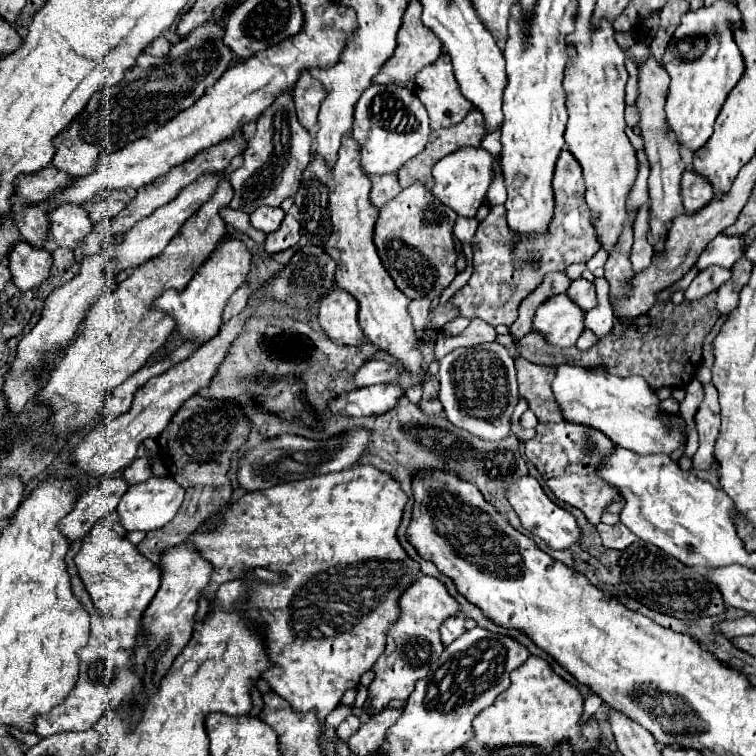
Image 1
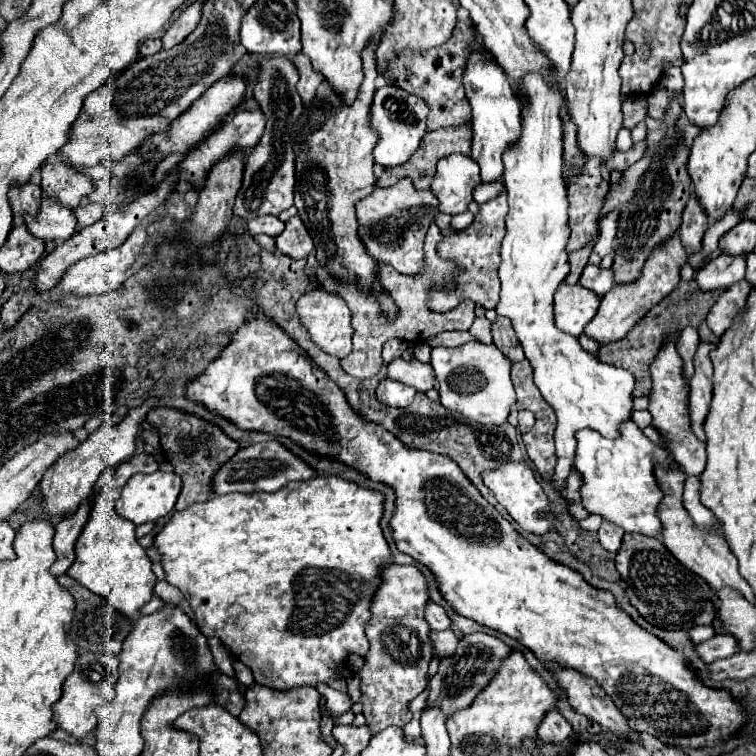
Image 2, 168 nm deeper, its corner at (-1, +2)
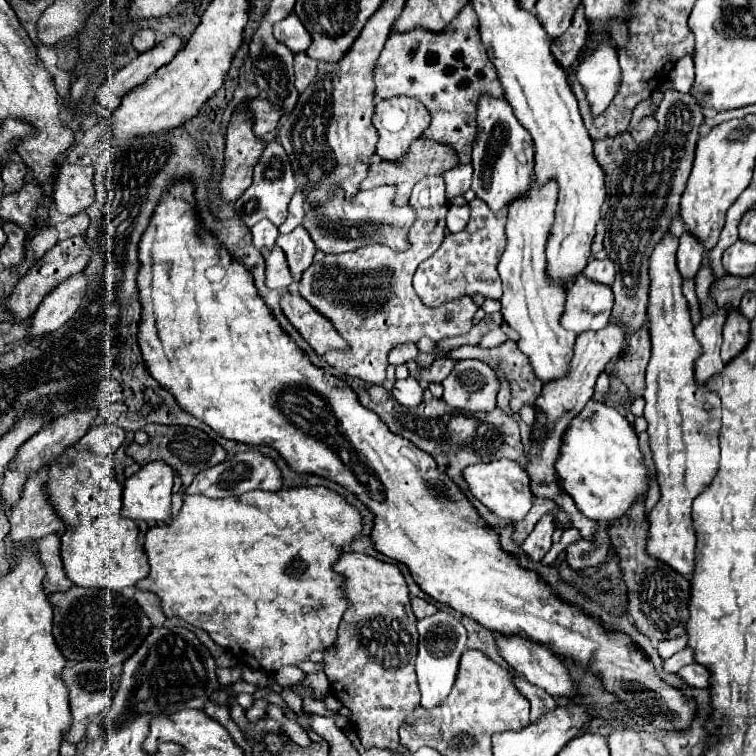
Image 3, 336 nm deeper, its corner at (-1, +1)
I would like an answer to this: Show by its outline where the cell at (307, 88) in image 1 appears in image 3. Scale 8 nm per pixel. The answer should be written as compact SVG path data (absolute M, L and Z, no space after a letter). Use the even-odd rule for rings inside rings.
M297 53L295 55L295 87L297 87L297 91L303 93L315 75L317 75L317 61L307 57L305 53Z

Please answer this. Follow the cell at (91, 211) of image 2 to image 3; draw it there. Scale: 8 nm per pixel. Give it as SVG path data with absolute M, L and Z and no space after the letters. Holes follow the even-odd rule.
M81 211L77 215L71 215L65 221L55 225L55 229L59 231L59 241L75 237L75 235L81 235L81 233L87 231L87 227L89 227L89 215L85 211Z

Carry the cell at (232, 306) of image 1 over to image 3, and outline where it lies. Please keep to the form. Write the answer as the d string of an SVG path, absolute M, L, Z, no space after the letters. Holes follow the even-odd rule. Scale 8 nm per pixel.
M99 425L99 427L91 427L85 433L85 437L79 441L79 445L97 455L109 457L119 449L123 439L125 439L125 433L117 425Z

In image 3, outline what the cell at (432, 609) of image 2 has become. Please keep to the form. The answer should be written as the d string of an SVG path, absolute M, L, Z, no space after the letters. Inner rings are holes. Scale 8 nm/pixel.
M413 597L411 603L413 603L413 613L415 613L417 619L423 619L423 617L433 615L433 613L439 611L433 603L429 603L429 601L425 601L425 599L419 599L419 597Z

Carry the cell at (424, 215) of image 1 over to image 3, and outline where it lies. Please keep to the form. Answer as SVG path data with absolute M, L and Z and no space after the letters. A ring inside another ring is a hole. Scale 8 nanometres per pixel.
M395 185L377 187L371 191L357 193L351 201L343 197L343 193L335 193L333 201L327 201L321 207L307 207L303 227L309 231L311 239L323 253L343 253L353 251L369 243L389 245L393 251L405 251L409 249L407 233L413 225L413 219L417 219L417 211L411 205L397 207L393 205L395 197Z

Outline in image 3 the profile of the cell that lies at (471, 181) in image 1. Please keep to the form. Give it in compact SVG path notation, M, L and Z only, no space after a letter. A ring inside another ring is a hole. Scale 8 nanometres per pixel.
M461 163L443 173L447 201L453 201L455 197L459 197L471 189L471 175L473 175L471 165L461 165Z

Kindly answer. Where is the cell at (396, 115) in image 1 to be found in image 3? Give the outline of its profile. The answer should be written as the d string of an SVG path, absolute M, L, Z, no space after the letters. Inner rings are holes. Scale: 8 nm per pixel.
M393 97L393 99L381 99L375 105L375 115L373 115L373 125L379 131L379 143L377 143L377 155L383 161L397 161L401 159L411 143L423 135L423 131L429 127L429 111L425 109L423 103L419 103L413 97Z

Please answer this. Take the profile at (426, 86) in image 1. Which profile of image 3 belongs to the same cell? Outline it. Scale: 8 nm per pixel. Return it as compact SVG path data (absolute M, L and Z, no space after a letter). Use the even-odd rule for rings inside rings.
M465 5L439 35L427 29L391 33L375 67L375 95L381 99L409 95L421 101L431 113L431 125L423 135L451 145L461 163L471 161L471 145L477 133L475 105L483 93L503 97L497 71L479 39L479 21L471 5Z

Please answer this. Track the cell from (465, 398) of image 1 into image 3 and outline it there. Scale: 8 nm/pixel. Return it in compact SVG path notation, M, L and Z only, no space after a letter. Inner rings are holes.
M461 359L453 373L441 383L443 401L453 409L469 413L493 411L497 407L499 379L495 371L479 359Z

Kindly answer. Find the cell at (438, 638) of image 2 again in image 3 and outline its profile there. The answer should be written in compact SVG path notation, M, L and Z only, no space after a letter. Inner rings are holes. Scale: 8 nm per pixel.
M437 611L435 615L417 621L417 631L419 631L419 655L417 655L415 669L417 669L419 689L421 689L421 707L429 711L435 709L441 701L445 701L445 697L453 687L459 669L459 659L467 649L465 645L467 631L457 617L443 611Z

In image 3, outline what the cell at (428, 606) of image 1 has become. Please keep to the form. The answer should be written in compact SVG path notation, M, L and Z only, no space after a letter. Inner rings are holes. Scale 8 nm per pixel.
M355 551L341 553L339 561L333 567L337 573L343 573L347 577L345 591L351 601L349 609L343 615L343 621L339 625L337 633L337 653L323 655L325 661L325 675L331 681L333 695L351 709L351 721L357 729L357 735L361 739L361 745L365 749L371 747L387 747L387 749L399 749L399 727L407 721L409 713L413 709L419 709L419 685L415 675L415 657L417 657L417 619L411 609L411 595L407 581L401 573L401 569L393 563L379 561L369 555L361 555Z

